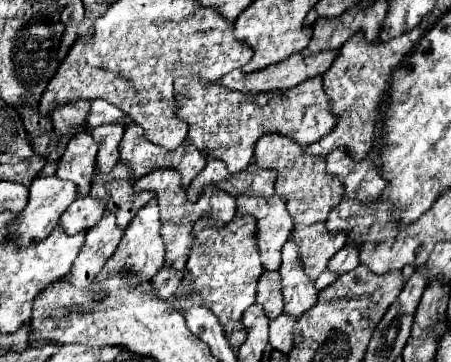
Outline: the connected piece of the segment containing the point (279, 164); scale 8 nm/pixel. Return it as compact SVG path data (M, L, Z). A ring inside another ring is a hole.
M267 133L257 141L255 147L255 161L261 167L275 169L279 173L275 183L275 193L283 195L287 199L287 209L291 217L295 219L293 239L301 247L301 259L305 263L305 271L309 271L311 279L317 279L317 275L327 267L329 259L345 245L347 237L343 231L327 231L325 219L333 205L337 205L343 199L343 183L337 175L329 175L325 171L325 159L313 157L291 137L285 137L281 133Z

